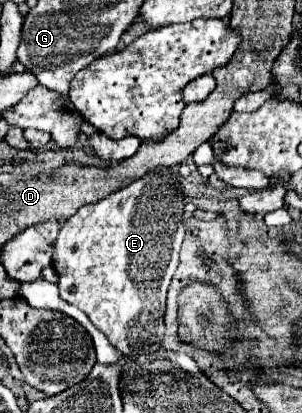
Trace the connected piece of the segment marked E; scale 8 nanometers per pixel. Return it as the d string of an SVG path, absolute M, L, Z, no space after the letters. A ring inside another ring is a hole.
M171 169L149 171L145 177L107 195L105 199L83 205L65 221L55 241L53 269L59 275L57 285L61 299L85 311L91 323L109 337L109 343L129 357L137 357L137 353L157 353L165 333L163 317L167 287L177 269L179 247L185 233L183 215L179 215L179 201L165 201L165 197L183 197L179 181L173 177Z

